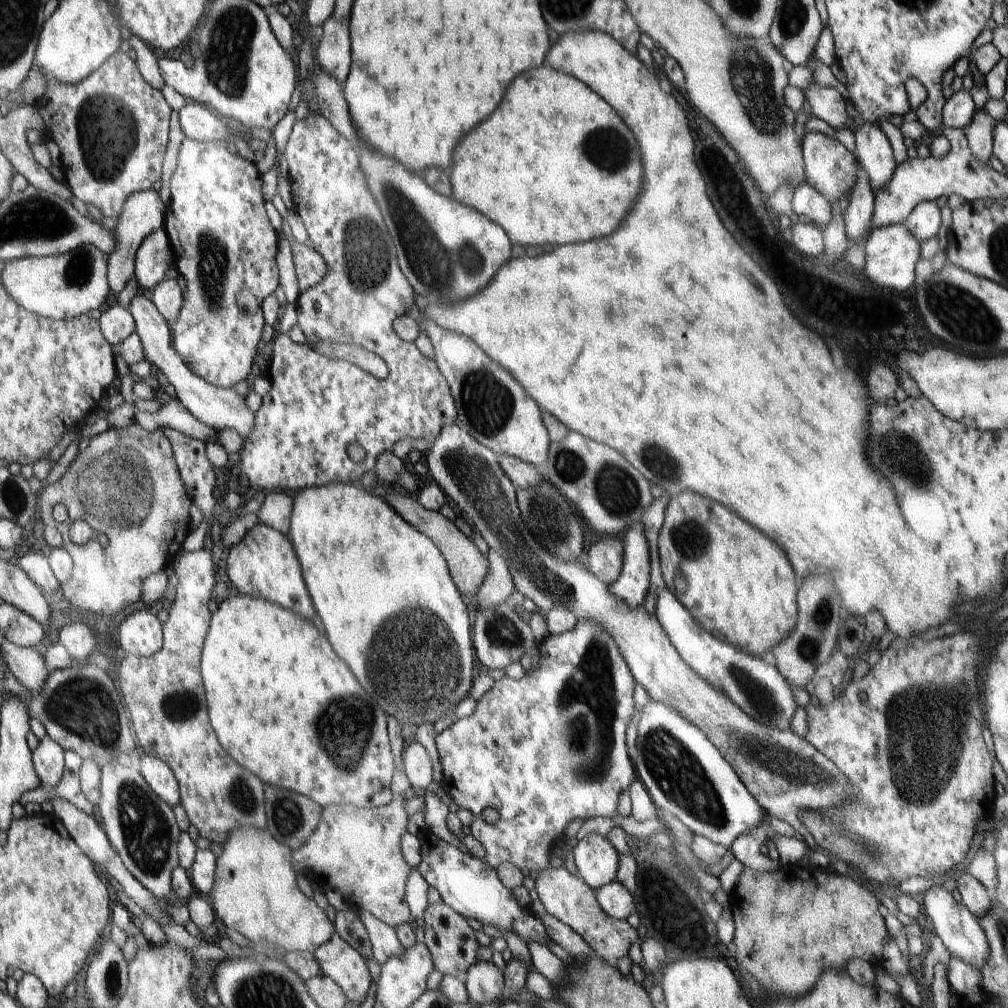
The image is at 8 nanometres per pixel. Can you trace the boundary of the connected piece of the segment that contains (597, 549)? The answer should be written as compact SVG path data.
M621 537L602 538L588 550L588 570L604 584L612 584L620 576L624 562L624 544Z

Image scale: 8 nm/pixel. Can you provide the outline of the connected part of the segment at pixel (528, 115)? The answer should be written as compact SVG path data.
M543 64L538 68L530 68L524 74L516 76L512 84L506 88L506 94L500 102L500 106L492 112L488 120L472 128L460 144L452 152L452 170L450 170L450 184L454 199L460 201L464 206L469 206L477 210L482 216L487 216L488 220L496 222L500 228L504 229L511 244L520 246L539 246L544 244L568 244L568 242L588 242L594 238L608 236L618 228L622 218L626 216L628 208L636 200L642 184L642 166L640 166L640 156L638 156L638 144L630 130L624 126L624 120L614 112L601 96L598 96L587 84L579 81L576 77L560 72L548 64Z

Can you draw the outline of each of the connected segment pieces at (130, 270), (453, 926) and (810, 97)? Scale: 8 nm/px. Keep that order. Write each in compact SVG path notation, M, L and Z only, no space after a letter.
M154 189L135 192L125 200L118 224L113 230L114 238L116 238L116 248L108 255L107 280L110 292L115 293L116 297L119 292L122 292L128 280L135 275L135 254L140 244L152 232L164 228L166 211L167 206L164 205L162 198L158 195L158 191Z
M444 901L440 904L429 904L424 912L425 945L430 951L434 968L443 975L450 975L466 982L466 972L478 962L480 944L476 938L476 929L472 929L463 916L454 912Z
M814 81L806 88L804 98L812 108L812 114L832 126L834 130L846 130L851 126L850 103L832 87L822 87Z

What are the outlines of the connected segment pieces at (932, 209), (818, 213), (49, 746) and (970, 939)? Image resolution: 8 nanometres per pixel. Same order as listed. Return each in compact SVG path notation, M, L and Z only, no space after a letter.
M936 201L918 203L904 222L918 242L926 242L938 234L941 226L940 209Z
M807 184L793 189L792 210L795 216L806 216L822 230L832 222L831 203L818 190Z
M45 735L31 753L33 767L42 785L53 787L60 782L64 772L64 749Z
M934 886L923 892L924 906L928 916L932 919L934 930L938 938L944 943L951 956L964 960L966 964L982 971L982 966L988 962L990 948L987 936L977 918L966 908L963 903L957 902L952 893L942 886Z

